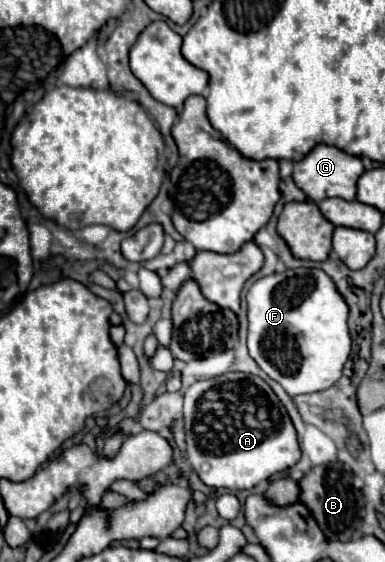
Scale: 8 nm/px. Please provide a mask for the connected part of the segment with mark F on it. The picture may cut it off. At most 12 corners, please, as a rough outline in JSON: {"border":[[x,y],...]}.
{"border":[[315,267],[247,291],[249,355],[291,397],[351,351],[349,307]]}

